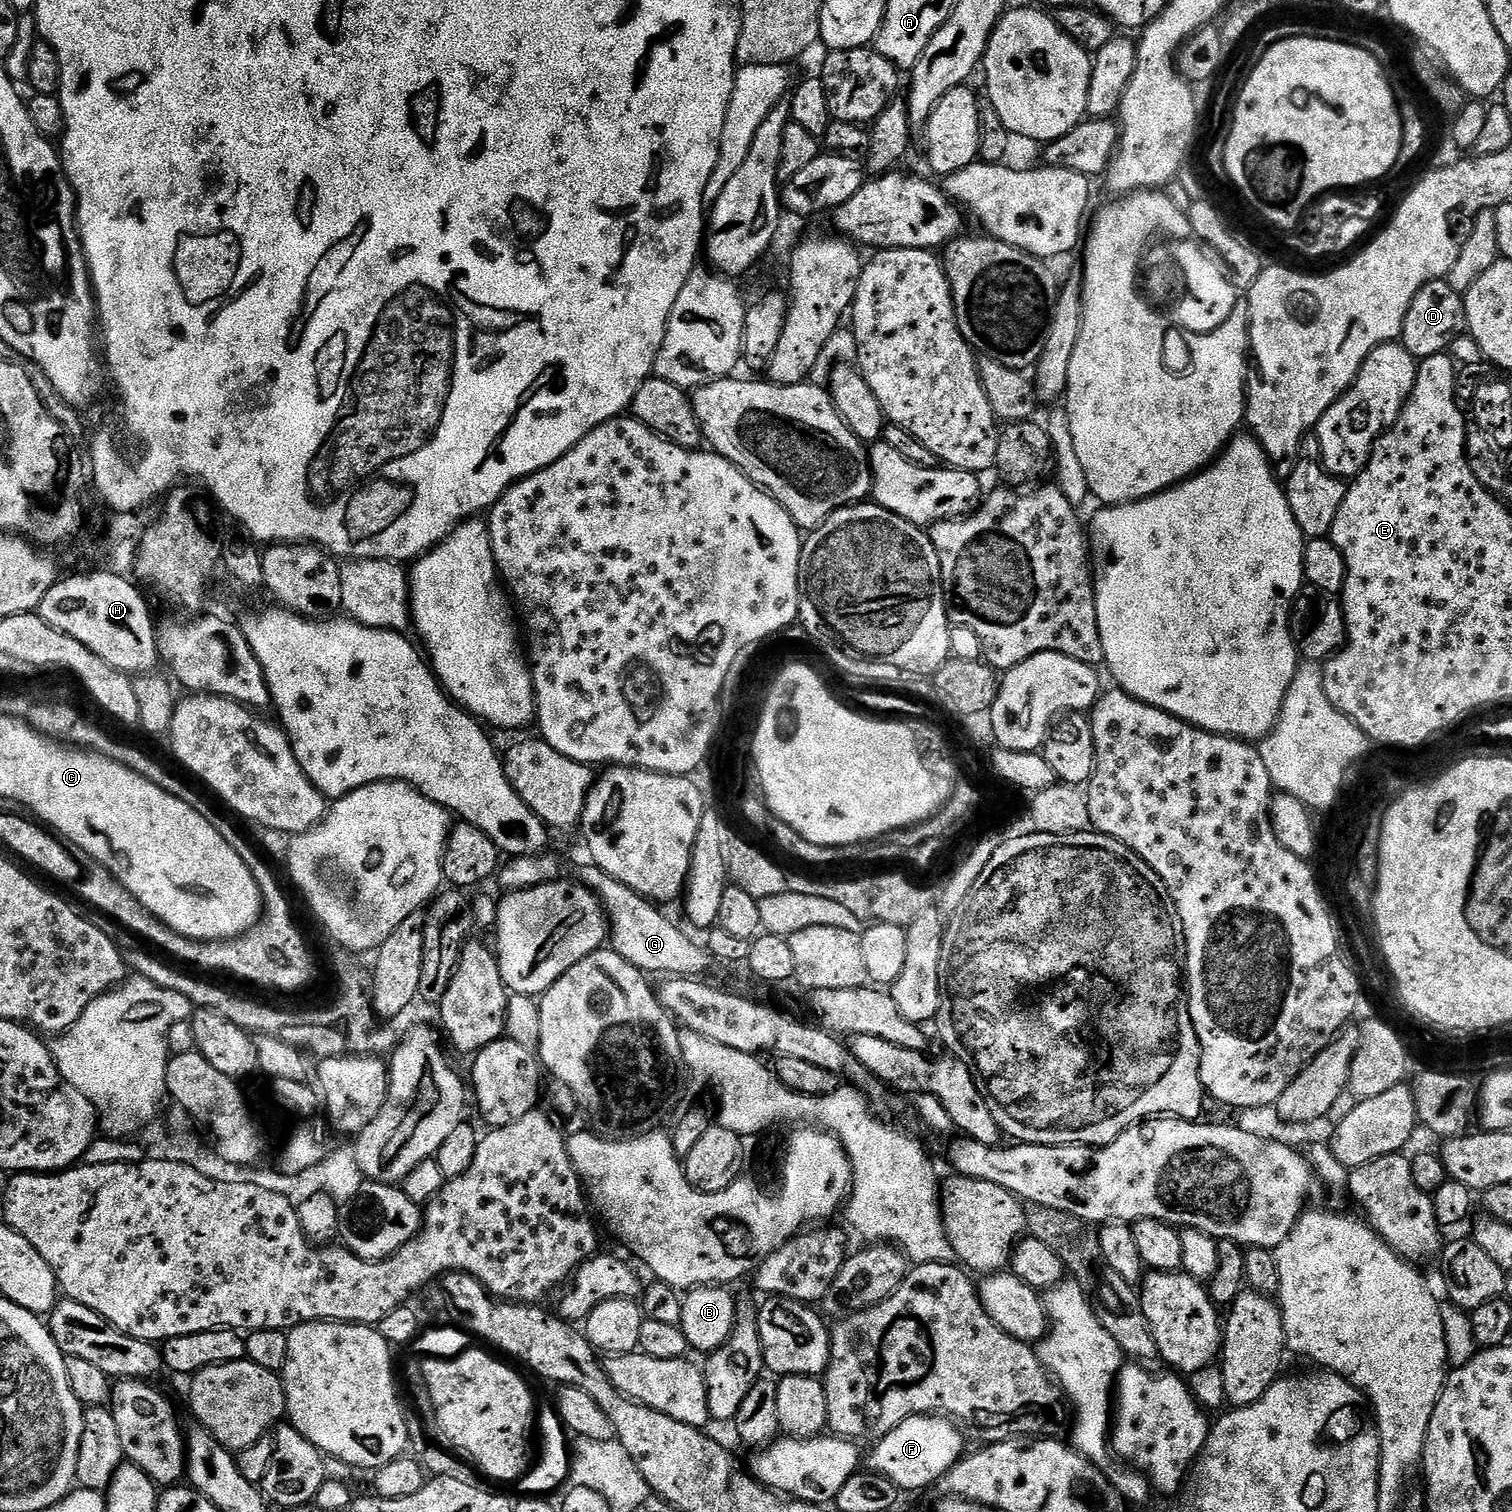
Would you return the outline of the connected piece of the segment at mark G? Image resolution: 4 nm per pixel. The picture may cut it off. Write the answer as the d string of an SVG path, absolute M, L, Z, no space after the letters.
M587 867L581 870L578 880L592 891L604 910L613 952L626 958L630 966L645 974L665 972L663 975L668 978L700 978L705 975L703 972L710 965L707 951L701 945L699 948L678 925L671 924L653 901L630 890L630 886L610 878L610 874L601 868Z

